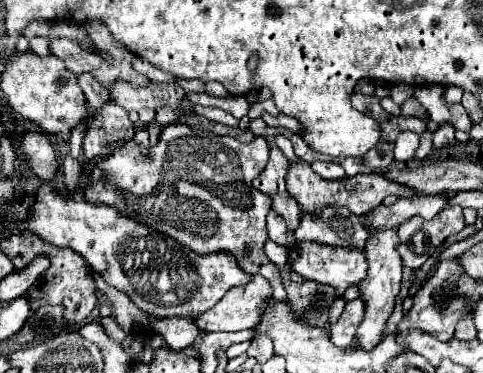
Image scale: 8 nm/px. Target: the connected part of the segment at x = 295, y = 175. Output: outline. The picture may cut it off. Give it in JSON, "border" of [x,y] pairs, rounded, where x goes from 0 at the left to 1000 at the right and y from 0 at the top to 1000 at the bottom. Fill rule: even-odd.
{"border":[[[627,429],[598,445],[594,509],[615,536],[619,558],[640,574],[652,574],[677,552],[714,552],[731,574],[752,579],[752,574],[764,574],[768,563],[776,563],[810,520],[851,525],[847,509],[830,509],[830,499],[814,499],[814,488],[805,488],[801,477],[789,477],[789,466],[739,466],[731,477],[710,477],[710,483],[669,483],[665,472],[648,466],[648,456],[640,456],[640,440]]]}

